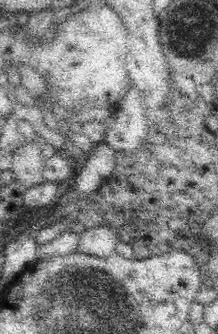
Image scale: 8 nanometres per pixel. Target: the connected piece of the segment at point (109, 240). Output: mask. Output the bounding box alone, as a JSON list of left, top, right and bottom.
[75,226,120,257]

